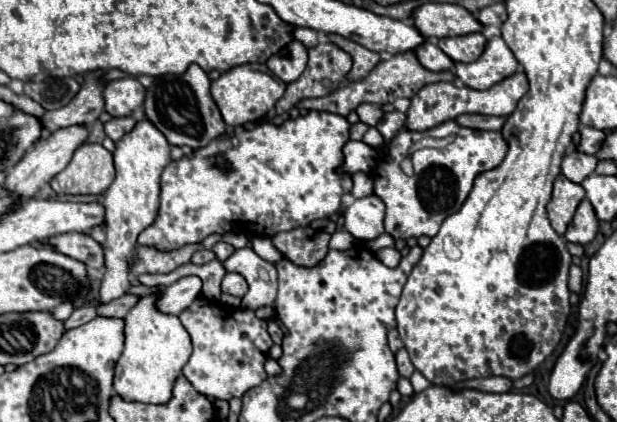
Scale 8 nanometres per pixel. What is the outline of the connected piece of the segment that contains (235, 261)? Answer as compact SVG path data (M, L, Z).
M251 247L235 249L231 257L223 261L227 271L241 273L249 283L249 295L241 299L243 309L271 307L277 295L277 269L273 263L261 259Z

